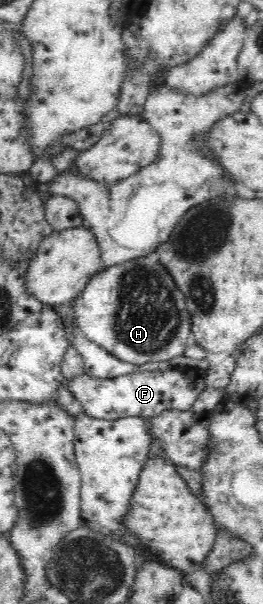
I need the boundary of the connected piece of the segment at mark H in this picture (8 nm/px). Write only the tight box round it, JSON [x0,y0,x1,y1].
[71,255,191,364]

